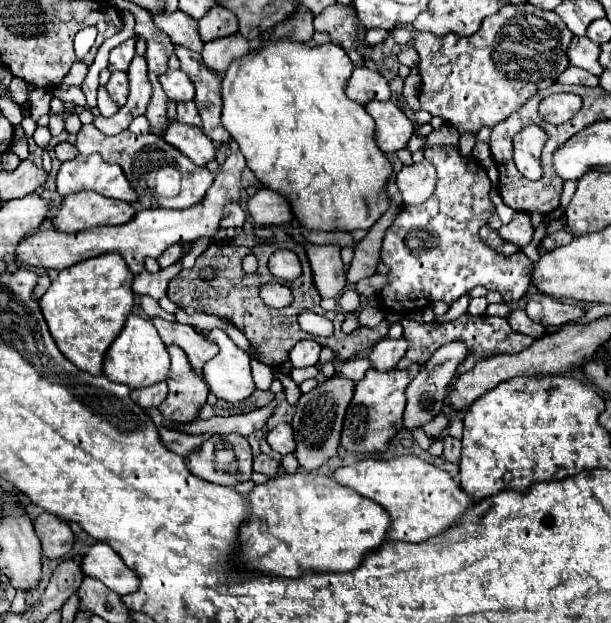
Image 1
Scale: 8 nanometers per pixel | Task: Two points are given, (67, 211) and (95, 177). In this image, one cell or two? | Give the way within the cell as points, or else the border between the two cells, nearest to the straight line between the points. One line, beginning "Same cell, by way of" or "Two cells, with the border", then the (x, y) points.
Two cells, with the border (63, 197), (91, 190), (106, 196), (106, 198), (123, 200), (130, 203)

